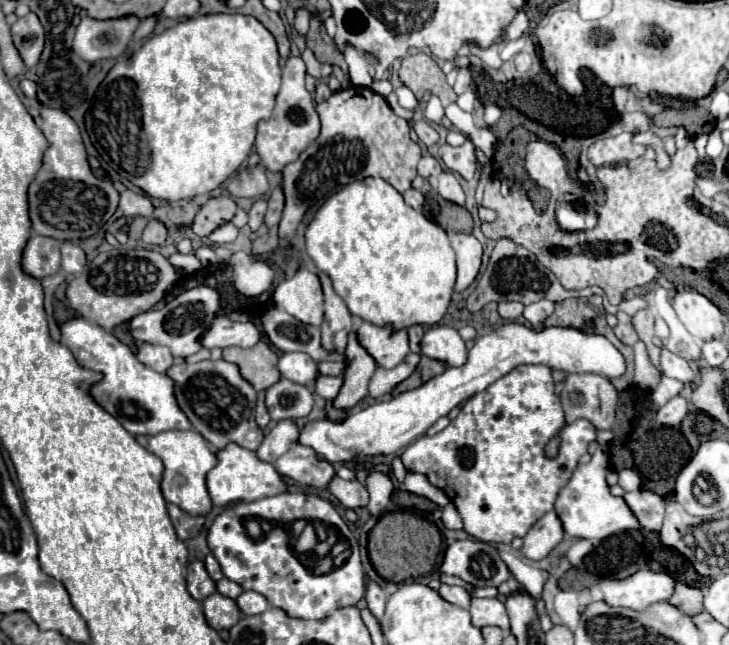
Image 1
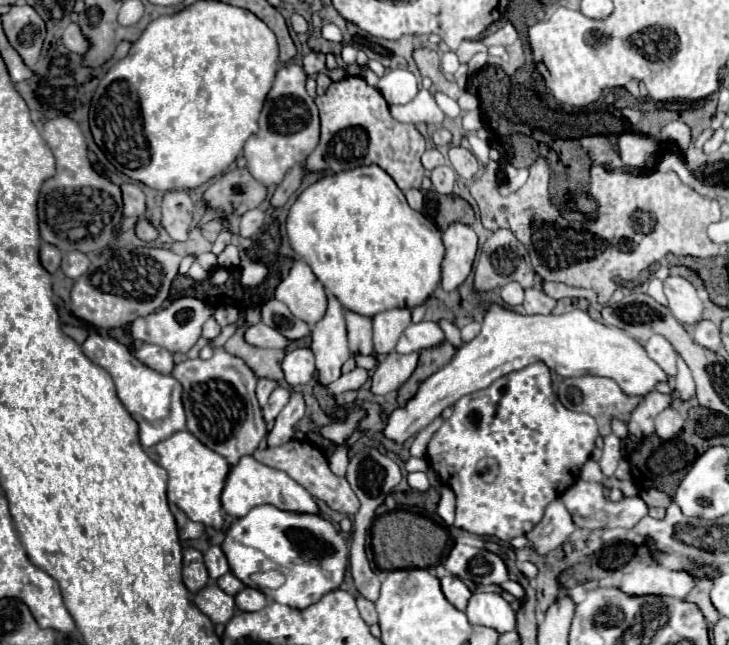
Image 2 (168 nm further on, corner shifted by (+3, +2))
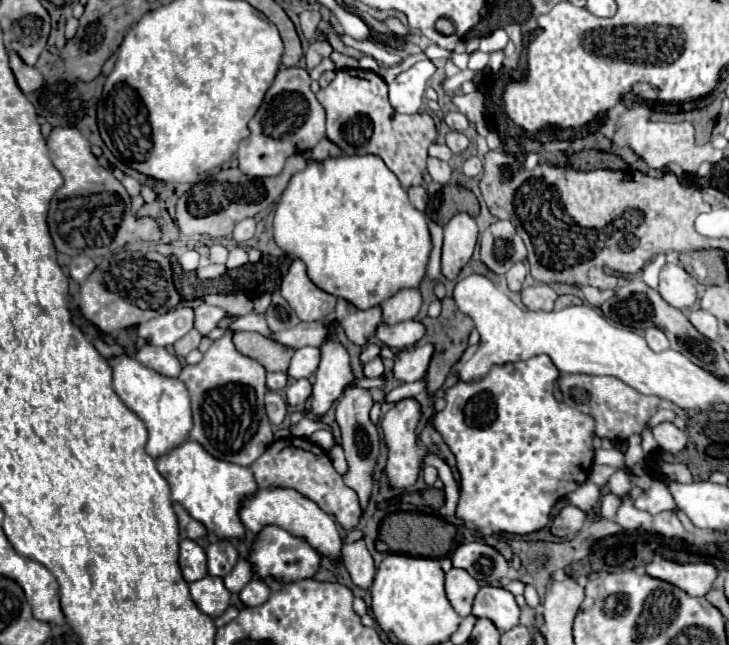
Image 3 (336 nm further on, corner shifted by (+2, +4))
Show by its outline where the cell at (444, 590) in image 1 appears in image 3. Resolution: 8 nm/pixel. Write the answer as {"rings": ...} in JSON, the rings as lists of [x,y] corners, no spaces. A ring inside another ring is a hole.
{"rings":[[[452,567],[446,573],[446,595],[460,617],[470,615],[472,601],[474,601],[478,589],[480,589],[478,581],[466,569]]]}

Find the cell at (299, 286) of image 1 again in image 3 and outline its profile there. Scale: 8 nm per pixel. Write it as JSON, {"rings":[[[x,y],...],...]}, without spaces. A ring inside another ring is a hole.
{"rings":[[[294,259],[280,285],[282,297],[296,311],[300,321],[324,321],[336,305],[336,297],[318,289],[306,275],[306,265]]]}

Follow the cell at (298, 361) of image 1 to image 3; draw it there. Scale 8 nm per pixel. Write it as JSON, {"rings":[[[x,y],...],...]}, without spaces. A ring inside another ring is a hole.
{"rings":[[[302,347],[296,349],[292,363],[288,367],[288,375],[294,379],[302,379],[302,377],[310,377],[320,363],[320,349],[318,347]]]}

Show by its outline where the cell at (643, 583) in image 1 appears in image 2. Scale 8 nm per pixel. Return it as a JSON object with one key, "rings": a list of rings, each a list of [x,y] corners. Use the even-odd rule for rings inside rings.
{"rings":[[[643,567],[625,575],[619,589],[629,597],[643,597],[643,595],[667,595],[675,599],[683,599],[695,583],[685,571],[669,571],[663,567]]]}

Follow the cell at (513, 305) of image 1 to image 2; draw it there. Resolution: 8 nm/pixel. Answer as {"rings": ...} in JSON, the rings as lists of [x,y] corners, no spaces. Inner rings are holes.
{"rings":[[[509,283],[501,289],[501,299],[505,301],[505,305],[509,307],[515,307],[515,305],[521,305],[523,303],[523,289],[519,283]]]}

